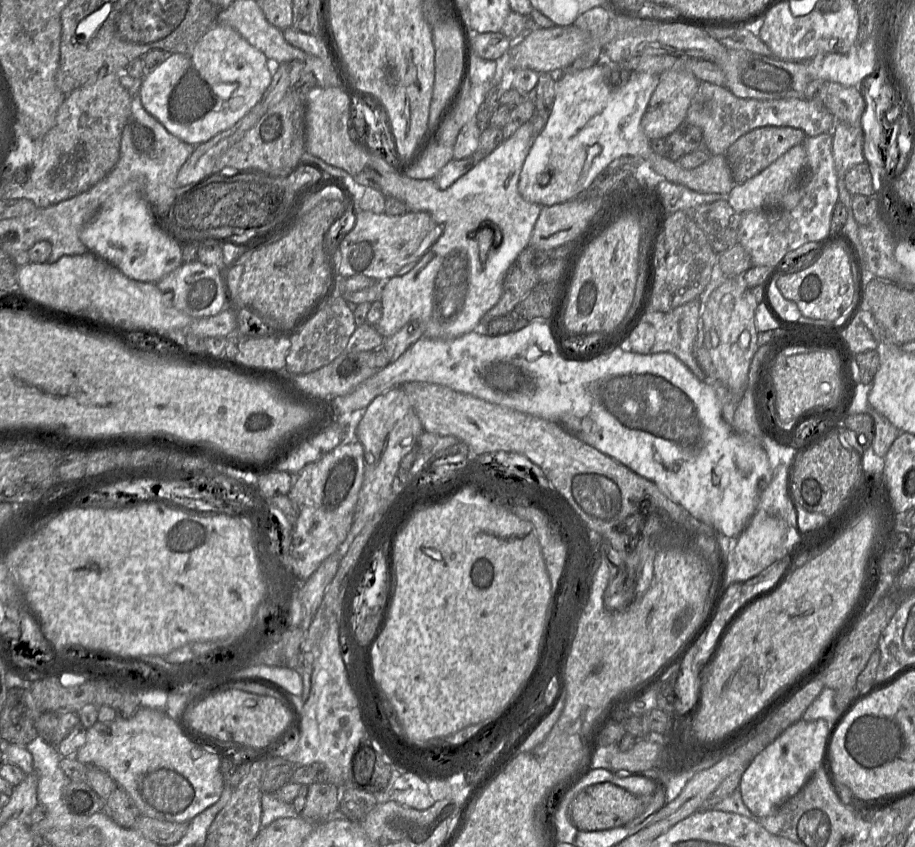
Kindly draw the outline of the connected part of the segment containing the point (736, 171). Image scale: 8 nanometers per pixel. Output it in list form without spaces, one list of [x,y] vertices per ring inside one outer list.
[[[765,126],[744,134],[725,152],[735,183],[745,182],[759,174],[790,148],[803,143],[806,138],[803,130],[787,126]]]

